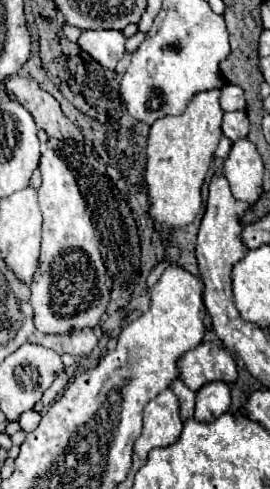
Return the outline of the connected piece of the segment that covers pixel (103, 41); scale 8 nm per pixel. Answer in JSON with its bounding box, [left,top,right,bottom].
[78,30,124,70]

